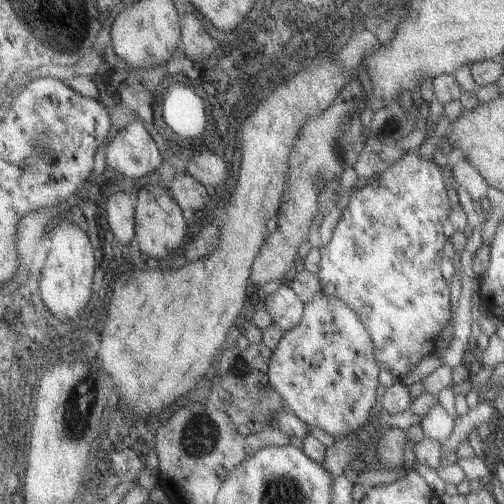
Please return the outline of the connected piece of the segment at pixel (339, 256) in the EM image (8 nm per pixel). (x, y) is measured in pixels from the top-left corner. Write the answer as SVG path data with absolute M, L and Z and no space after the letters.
M405 151L404 154L385 171L368 177L367 182L365 182L359 190L355 190L355 192L351 194L349 202L345 204L345 208L342 209L338 222L334 225L329 241L323 247L320 247L320 262L318 263L317 273L320 283L320 292L323 292L325 295L335 296L356 313L372 341L374 356L378 367L389 370L395 380L406 373L411 366L421 360L421 358L433 354L435 342L443 328L448 324L450 318L450 291L448 284L440 272L440 258L444 254L442 247L446 240L442 234L442 224L450 212L445 186L443 186L445 182L443 182L441 173L441 168L439 168L433 160L427 160L427 158L417 156L415 151Z

